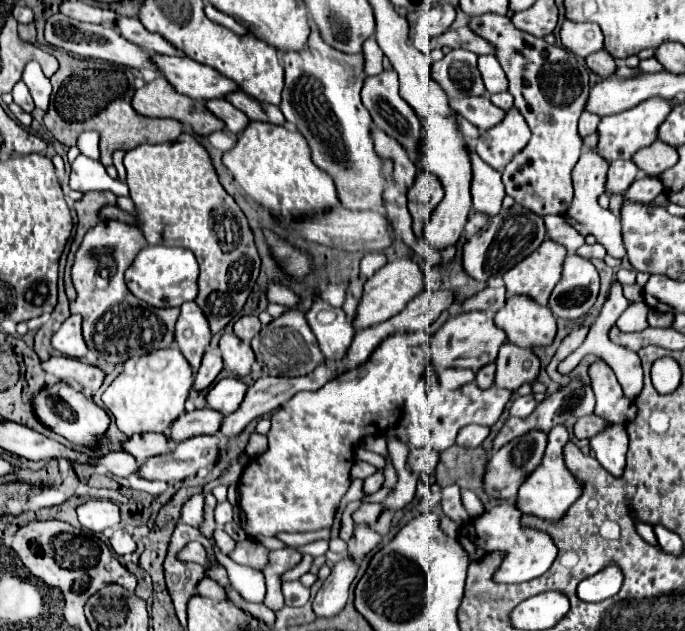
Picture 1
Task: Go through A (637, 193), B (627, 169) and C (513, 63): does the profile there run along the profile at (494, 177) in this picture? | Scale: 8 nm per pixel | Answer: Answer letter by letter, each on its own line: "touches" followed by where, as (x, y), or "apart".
A: apart
B: apart
C: touches (503, 184)

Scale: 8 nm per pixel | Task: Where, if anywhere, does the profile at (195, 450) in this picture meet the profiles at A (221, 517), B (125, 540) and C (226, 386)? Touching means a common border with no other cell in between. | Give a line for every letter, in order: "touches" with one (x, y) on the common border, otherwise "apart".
A: apart
B: apart
C: apart

